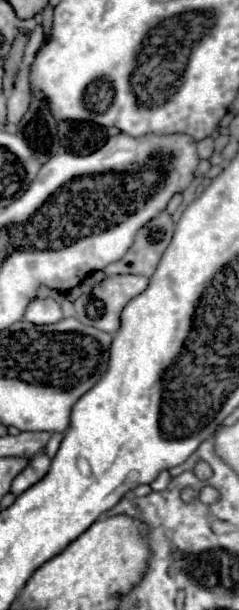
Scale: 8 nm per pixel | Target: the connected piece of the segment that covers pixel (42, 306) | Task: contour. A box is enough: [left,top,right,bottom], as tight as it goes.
[24,299,62,325]

